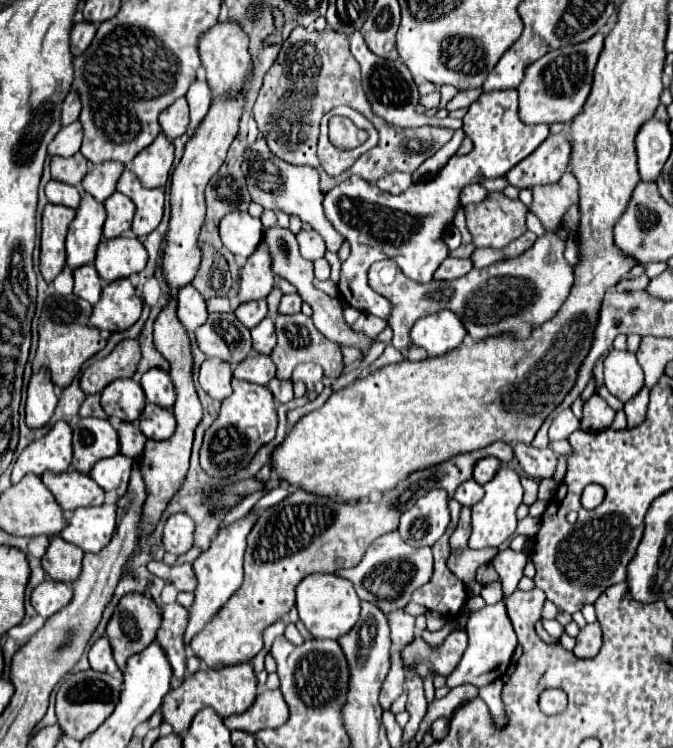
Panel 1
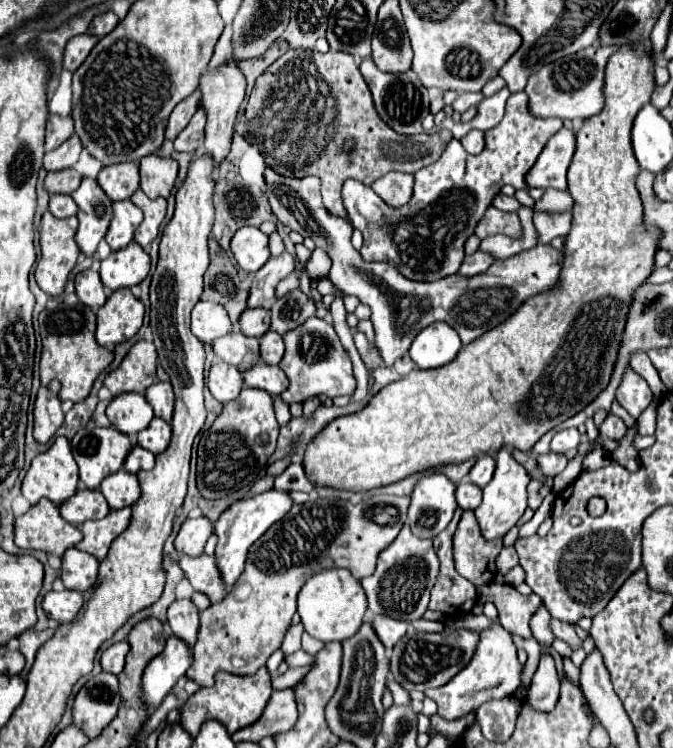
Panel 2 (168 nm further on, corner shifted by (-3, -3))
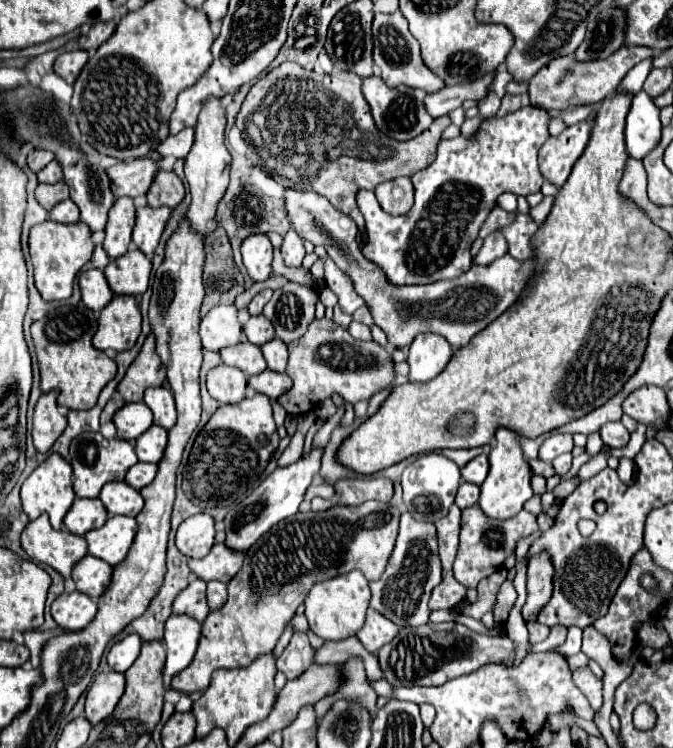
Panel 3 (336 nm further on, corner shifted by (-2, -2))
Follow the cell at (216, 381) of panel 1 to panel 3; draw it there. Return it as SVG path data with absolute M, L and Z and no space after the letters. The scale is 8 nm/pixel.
M220 364L206 376L208 392L220 404L236 404L246 394L246 376L232 366Z

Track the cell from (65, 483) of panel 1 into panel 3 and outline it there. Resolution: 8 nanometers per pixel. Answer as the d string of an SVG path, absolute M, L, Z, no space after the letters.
M76 498L68 514L64 516L64 524L70 532L84 536L88 530L100 528L108 518L108 512L102 504L100 498L86 500L86 498Z

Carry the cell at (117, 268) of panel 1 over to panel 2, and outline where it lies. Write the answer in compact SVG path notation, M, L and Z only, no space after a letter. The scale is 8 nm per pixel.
M131 241L125 249L113 251L105 261L101 261L101 281L111 291L133 287L147 277L149 267L151 259L145 249Z

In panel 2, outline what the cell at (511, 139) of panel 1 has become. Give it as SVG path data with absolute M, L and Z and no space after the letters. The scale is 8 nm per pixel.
M523 91L513 93L509 97L509 105L507 105L503 121L485 133L485 149L479 155L471 155L463 149L463 145L457 139L451 139L447 149L439 157L439 161L435 161L433 165L414 174L415 193L405 207L393 209L393 207L385 205L371 187L367 187L359 181L347 181L343 185L343 203L347 207L353 227L363 233L363 239L365 239L363 247L361 247L363 259L365 261L385 261L395 267L403 265L403 277L413 279L413 281L437 281L437 279L457 273L465 259L465 241L475 233L475 227L481 221L487 207L491 205L493 197L501 191L503 185L511 185L515 189L527 189L525 175L535 165L545 143L561 127L563 127L561 119L555 119L555 117L541 119L541 117L533 115L529 111L529 99Z

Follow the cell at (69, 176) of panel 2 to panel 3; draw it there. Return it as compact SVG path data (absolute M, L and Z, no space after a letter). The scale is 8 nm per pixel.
M60 180L58 184L38 184L36 188L36 200L50 210L54 204L62 202L68 198L68 184L64 180Z

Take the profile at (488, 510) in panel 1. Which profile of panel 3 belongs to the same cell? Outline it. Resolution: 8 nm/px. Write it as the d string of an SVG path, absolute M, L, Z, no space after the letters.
M500 428L494 436L494 446L490 452L490 472L484 484L480 486L480 508L488 518L494 520L508 520L516 516L524 502L532 498L532 488L530 488L530 466L522 454L522 448L518 444L518 436L510 432L508 428Z

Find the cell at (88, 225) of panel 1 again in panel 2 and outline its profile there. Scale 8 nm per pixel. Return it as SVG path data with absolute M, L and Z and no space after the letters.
M83 177L77 191L71 193L73 201L77 203L77 243L85 255L93 255L97 251L99 241L105 237L109 229L109 221L113 217L111 199L99 187L97 179Z

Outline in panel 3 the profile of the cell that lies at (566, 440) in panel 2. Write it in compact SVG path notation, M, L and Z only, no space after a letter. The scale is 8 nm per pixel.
M552 434L550 438L546 438L546 442L540 446L540 454L538 458L544 462L552 462L556 456L564 454L564 452L572 452L574 448L574 440L572 434Z

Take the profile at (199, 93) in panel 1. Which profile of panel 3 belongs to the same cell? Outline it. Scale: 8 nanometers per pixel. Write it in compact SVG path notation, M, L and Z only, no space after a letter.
M184 128L182 132L168 136L156 150L160 156L174 156L174 158L184 158L194 144L194 128Z

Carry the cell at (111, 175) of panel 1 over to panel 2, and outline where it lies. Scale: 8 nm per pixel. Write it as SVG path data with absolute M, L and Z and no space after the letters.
M139 163L107 165L97 175L97 181L111 201L129 199L139 189Z

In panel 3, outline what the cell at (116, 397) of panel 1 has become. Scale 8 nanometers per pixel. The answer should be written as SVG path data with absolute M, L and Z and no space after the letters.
M144 402L124 404L120 410L116 410L114 424L118 428L118 438L132 442L152 426L150 408L146 408Z

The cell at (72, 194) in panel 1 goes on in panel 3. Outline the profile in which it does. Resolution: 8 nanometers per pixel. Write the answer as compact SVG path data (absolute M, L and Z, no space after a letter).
M62 200L62 204L56 204L56 206L50 210L48 216L50 216L50 220L64 222L64 224L70 224L70 222L78 222L78 220L80 220L78 206L76 206L72 200Z

